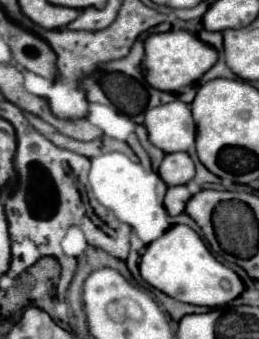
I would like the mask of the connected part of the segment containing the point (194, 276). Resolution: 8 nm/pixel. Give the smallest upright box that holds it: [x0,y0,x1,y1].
[139,225,243,307]

